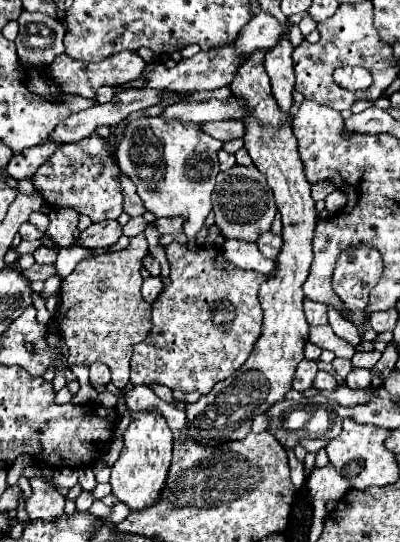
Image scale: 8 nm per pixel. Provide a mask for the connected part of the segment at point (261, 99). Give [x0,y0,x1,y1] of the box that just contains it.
[186,50,316,446]

